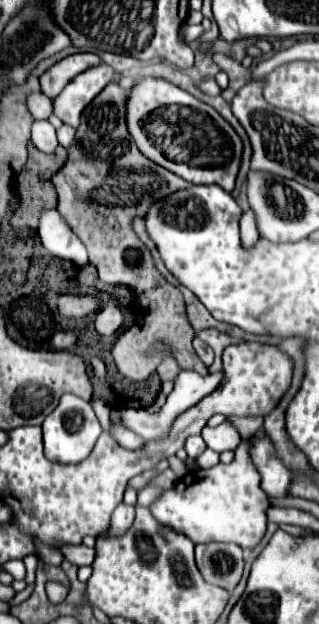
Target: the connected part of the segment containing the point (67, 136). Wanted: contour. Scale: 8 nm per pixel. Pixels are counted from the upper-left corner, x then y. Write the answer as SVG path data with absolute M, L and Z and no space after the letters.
M63 123L63 125L57 129L57 141L59 141L63 147L69 147L71 141L73 141L73 137L75 137L75 129L73 129L73 127L69 127L69 125Z

